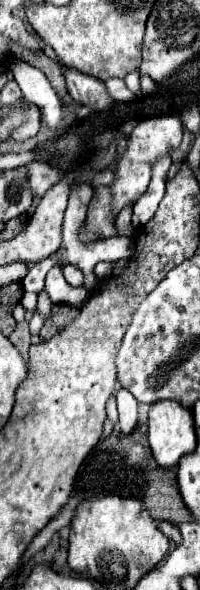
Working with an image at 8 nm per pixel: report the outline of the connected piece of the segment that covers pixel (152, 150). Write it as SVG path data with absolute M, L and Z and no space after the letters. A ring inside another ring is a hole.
M159 116L159 118L149 118L143 120L141 124L135 126L135 130L129 136L129 144L127 150L123 152L117 170L115 170L115 182L109 186L113 200L111 200L111 212L113 216L119 216L119 212L125 206L133 206L147 190L149 180L151 180L151 164L163 156L169 154L171 150L175 150L181 144L181 136L183 136L183 124L179 120L179 116Z

